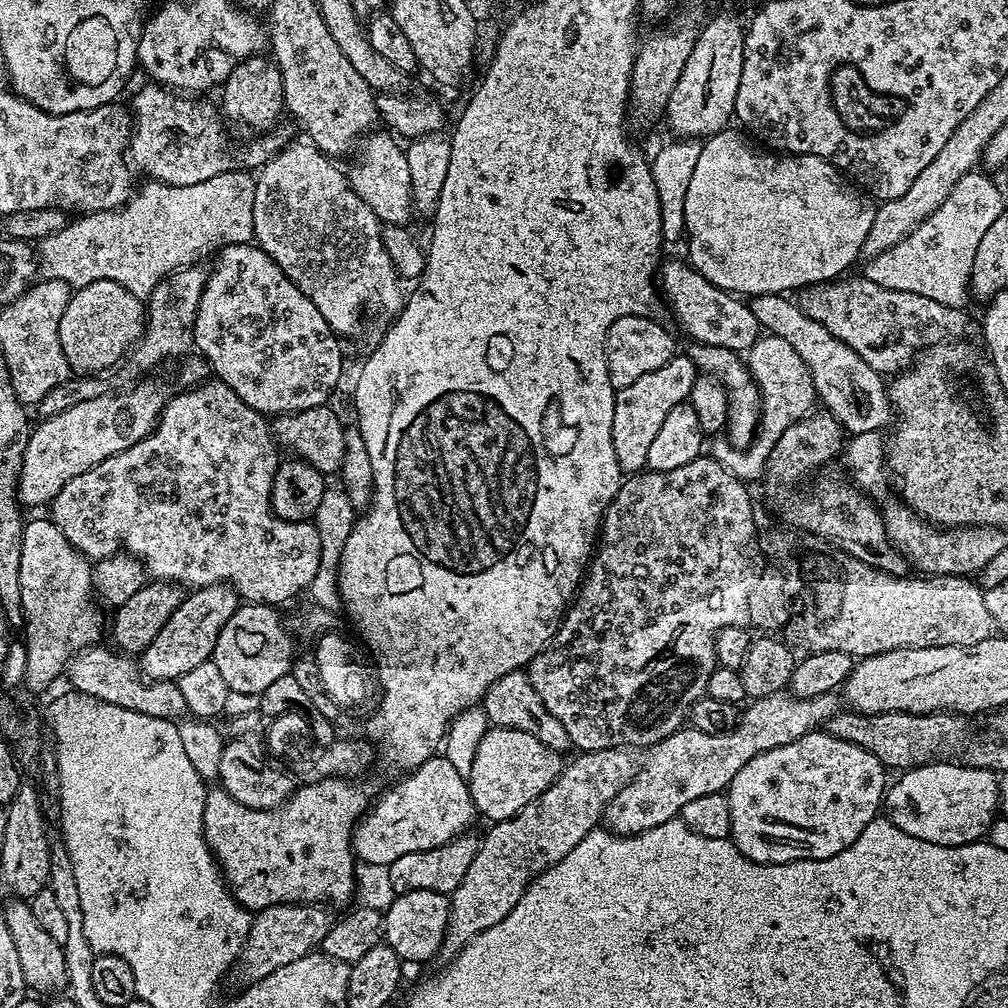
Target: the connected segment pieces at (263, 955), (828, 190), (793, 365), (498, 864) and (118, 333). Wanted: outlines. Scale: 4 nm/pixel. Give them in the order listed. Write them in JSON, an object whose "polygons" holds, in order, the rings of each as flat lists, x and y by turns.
{"polygons":[[[275,904,255,913,248,936,244,939,244,946,240,950,238,963,234,972,240,975,241,985,247,986,256,981,274,974,274,970,282,970,282,966,290,966,290,962,298,962,305,956,315,953,320,947,322,938,332,929,334,916,331,916,327,907,318,904]],[[729,126,722,132,716,132,701,143,698,162,694,165,694,174,690,178,690,186,686,189,686,222,684,231,688,240,688,256,691,267,702,273,711,284,718,286,723,292,733,293,741,298,751,298,762,294,792,294,801,288,809,288,811,284,826,284,843,277,844,272,856,259,861,259,866,234,870,234,870,226,874,226,874,214,877,205,863,191,857,190,841,172,830,162,817,156,796,154,777,154,768,150,759,152,757,145,743,131,735,132]],[[771,334,761,335,754,346,746,353,748,372,760,391,760,424,756,427,756,437,750,447,743,450,732,447,727,439,716,438,711,441,711,459,716,460,730,474,745,482,753,482,765,475,768,459,782,434,791,426,793,420,802,420,813,411,812,404,817,403,814,382,810,378,810,370,802,358,798,358,798,350,786,342,786,338,778,338]],[[607,748,606,750,590,750,589,752,580,752,572,761,565,763,560,769,558,778,534,802,522,806,518,814,514,814,505,820,497,820,491,825,492,828,485,836,479,837,480,845,478,854,474,854,474,862,470,862,470,870,458,882,458,886,450,893,450,907,448,910,448,925,444,934,438,956,441,961,447,962,454,960,462,949,467,946,482,930,490,930,490,926,498,926,514,906,522,898,522,894,533,880,540,873,544,872,550,866,562,862,586,834,590,834,604,819,606,806,634,778,638,764,632,761,633,753,623,748]],[[96,281,75,289,62,310,62,322,58,322,58,342,62,342,69,369,77,377,92,378,100,374,96,372,114,367,123,356,125,359,144,332,145,311,141,297,118,282]]]}

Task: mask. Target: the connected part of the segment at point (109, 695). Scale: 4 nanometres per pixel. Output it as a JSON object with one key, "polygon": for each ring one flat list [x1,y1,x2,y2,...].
{"polygon":[[93,645,72,655,62,673,63,679,66,678,69,682,68,686,73,691,98,698,107,704,122,706,123,709,154,718,175,721,187,713,182,692,175,681,145,680,140,677,139,665,131,655,110,650,101,645]]}

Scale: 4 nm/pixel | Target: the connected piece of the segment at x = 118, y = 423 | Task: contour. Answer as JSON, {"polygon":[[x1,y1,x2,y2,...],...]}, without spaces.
{"polygon":[[140,384,128,393,120,392,117,396,102,394,98,398,70,406,70,410,62,410,62,414,41,419,41,424,31,429,22,458,18,477,18,499,21,505,28,507,29,504,32,508,38,507,39,504,51,505,53,498,59,494,62,486,66,486,66,482,70,482,70,478,78,478,78,474,86,474,86,470,98,466,98,462,106,462,106,458,142,442,142,438,150,435,155,428,165,403,166,395,164,396,158,385]]}

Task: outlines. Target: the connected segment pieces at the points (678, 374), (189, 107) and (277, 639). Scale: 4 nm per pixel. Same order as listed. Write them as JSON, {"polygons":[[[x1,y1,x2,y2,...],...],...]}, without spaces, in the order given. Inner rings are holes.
{"polygons":[[[673,354,670,362,666,362,666,366,658,366,658,370,650,370,650,374,642,374,642,378,637,378,635,382,630,382,630,386,617,391,616,401,614,402,612,441,614,442,614,458,618,458,621,473,635,474,648,468,650,446,654,437,658,435,658,429,662,426,666,414,670,414,670,410,674,410,674,406,687,401,690,386,694,386,697,375,694,362,687,354]],[[148,86,144,88,130,103,131,111,134,113,134,127,132,138,126,149,130,157,130,164,137,173,145,172,150,181,157,185,168,185,170,187,191,186,198,182,205,182,208,178,223,172,233,171,232,156,224,149,224,140,220,137,220,120,222,112,204,98,189,98,184,94,169,94,162,86]],[[241,603,236,613,222,626,218,642,212,651,214,666,222,674,229,693,240,696,259,697,261,692,278,678,289,675,294,663,292,656,292,636,279,616,277,609,270,604]]]}

